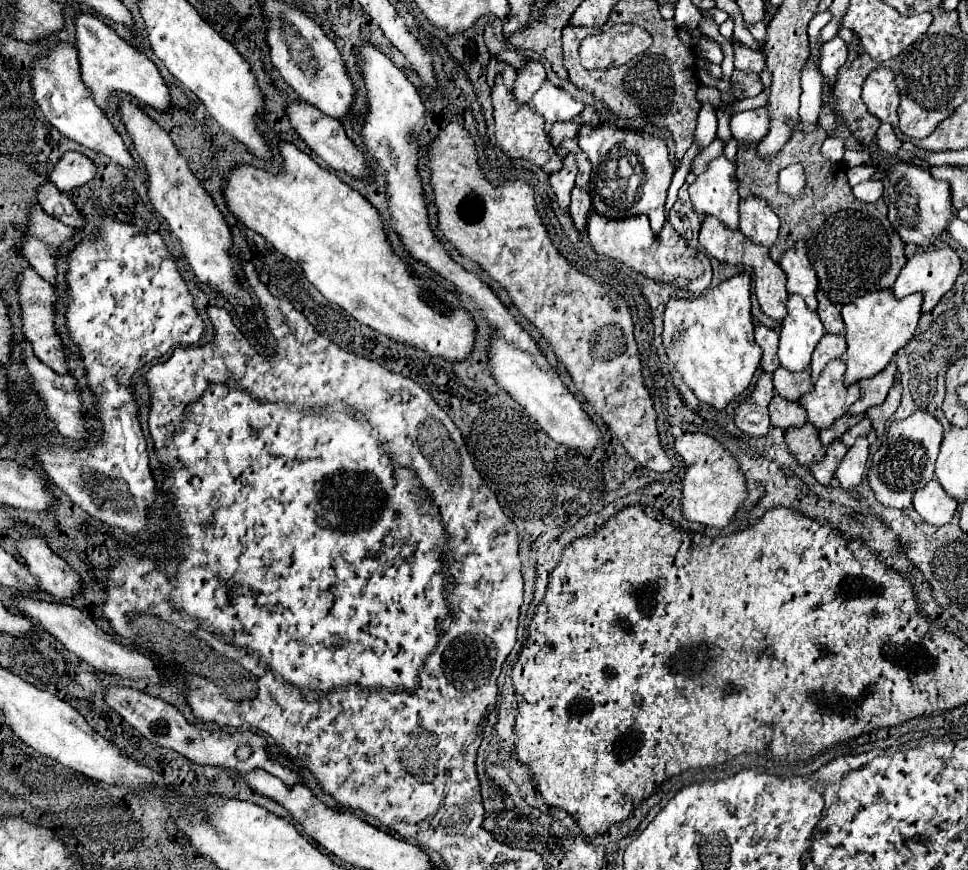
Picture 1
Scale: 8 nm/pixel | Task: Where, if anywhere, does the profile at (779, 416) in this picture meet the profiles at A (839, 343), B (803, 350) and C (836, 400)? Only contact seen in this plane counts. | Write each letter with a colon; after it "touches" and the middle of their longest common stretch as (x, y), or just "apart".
A: apart
B: apart
C: touches (804, 409)

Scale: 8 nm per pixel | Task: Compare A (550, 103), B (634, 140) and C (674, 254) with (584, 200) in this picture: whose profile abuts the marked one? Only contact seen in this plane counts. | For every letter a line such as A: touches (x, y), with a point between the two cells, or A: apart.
A: apart
B: touches (590, 198)
C: touches (586, 220)

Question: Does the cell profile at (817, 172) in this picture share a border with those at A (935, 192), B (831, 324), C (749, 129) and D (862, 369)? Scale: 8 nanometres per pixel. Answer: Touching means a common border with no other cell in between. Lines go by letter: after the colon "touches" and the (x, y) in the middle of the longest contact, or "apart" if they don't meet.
A: touches (892, 225)
B: touches (828, 297)
C: touches (747, 143)
D: touches (864, 293)

